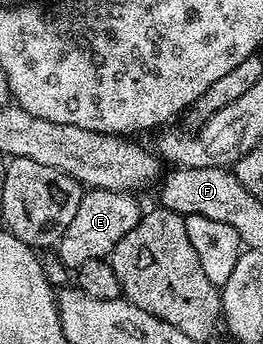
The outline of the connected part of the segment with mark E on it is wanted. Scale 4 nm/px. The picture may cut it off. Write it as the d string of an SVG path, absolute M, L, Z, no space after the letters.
M87 189L81 203L77 207L77 215L69 222L69 227L61 235L57 246L59 261L68 265L71 271L77 271L81 263L94 257L110 258L113 247L137 227L141 216L141 208L134 201L130 192L109 191L108 189Z

